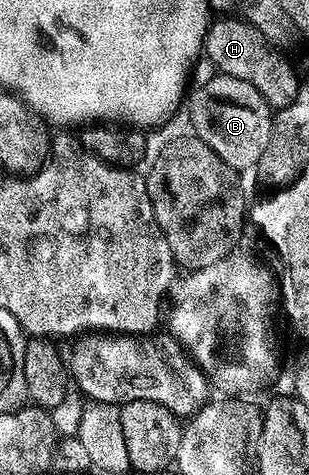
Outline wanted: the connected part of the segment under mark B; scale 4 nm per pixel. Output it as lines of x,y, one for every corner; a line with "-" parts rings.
214,73
213,78
206,80
202,86
197,86
188,91
187,106
189,102
189,122
193,125
192,133
223,164
227,164
232,170
244,172
252,171
257,165
259,156
263,154
263,148
267,146
267,140
270,136
271,124
273,123
273,114
271,108
247,84
247,80
235,80
235,76

